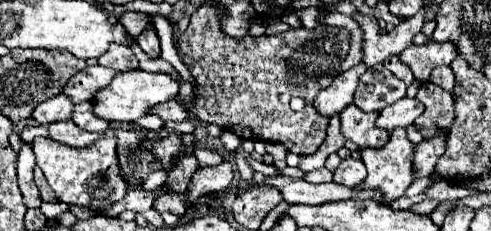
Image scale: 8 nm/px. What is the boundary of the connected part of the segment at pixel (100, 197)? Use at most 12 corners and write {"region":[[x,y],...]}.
{"region":[[34,138],[60,202],[108,208],[126,196],[118,140],[72,148]]}

